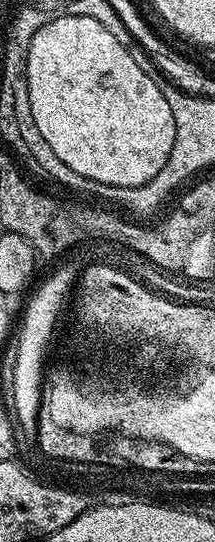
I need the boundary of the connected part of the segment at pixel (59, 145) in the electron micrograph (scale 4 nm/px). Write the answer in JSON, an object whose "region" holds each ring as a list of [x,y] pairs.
{"region":[[[61,16],[48,22],[48,26],[36,30],[28,46],[28,98],[32,102],[32,118],[36,118],[36,127],[40,129],[40,134],[44,134],[44,142],[52,146],[52,154],[56,154],[56,158],[60,158],[64,166],[76,170],[76,174],[84,174],[84,178],[92,178],[101,184],[117,188],[144,186],[149,180],[156,178],[160,170],[164,170],[164,162],[168,162],[168,156],[176,142],[176,118],[172,118],[168,101],[164,94],[160,94],[158,80],[148,78],[136,66],[132,54],[128,54],[128,50],[124,50],[124,46],[120,46],[120,42],[116,42],[116,38],[112,38],[112,34],[108,34],[108,30],[104,30],[104,26],[100,26],[100,22],[96,22],[96,18],[91,16]]]}

